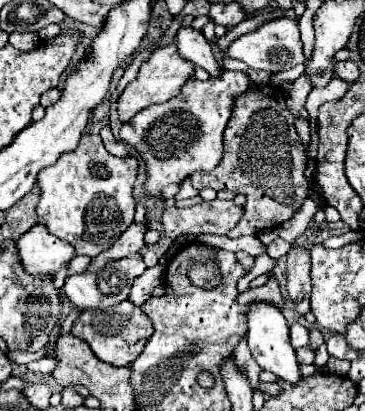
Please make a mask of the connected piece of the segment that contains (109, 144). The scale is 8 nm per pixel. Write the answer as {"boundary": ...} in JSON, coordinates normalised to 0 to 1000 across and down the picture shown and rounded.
{"boundary":[[[282,304],[282,309],[277,309],[277,338],[282,338],[288,363],[293,363],[304,377],[321,377],[321,382],[353,382],[353,363],[342,358],[342,348],[310,338],[310,324],[304,324],[299,304]]]}

